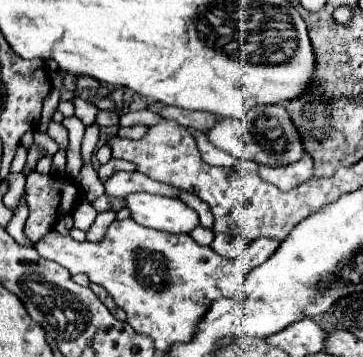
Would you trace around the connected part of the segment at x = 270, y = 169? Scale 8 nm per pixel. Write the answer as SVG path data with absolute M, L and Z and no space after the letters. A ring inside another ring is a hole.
M306 153L300 157L300 161L296 163L288 163L288 165L258 165L258 173L264 181L280 187L282 191L288 191L292 187L296 187L296 183L302 183L304 179L308 179L308 175L312 175L312 157L308 157Z

